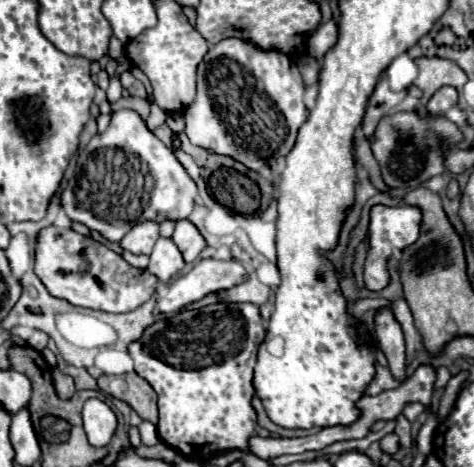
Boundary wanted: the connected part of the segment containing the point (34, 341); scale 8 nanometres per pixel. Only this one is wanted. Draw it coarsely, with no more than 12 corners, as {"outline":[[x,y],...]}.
{"outline":[[33,330],[27,344],[41,352],[47,346],[47,336],[41,330]]}

